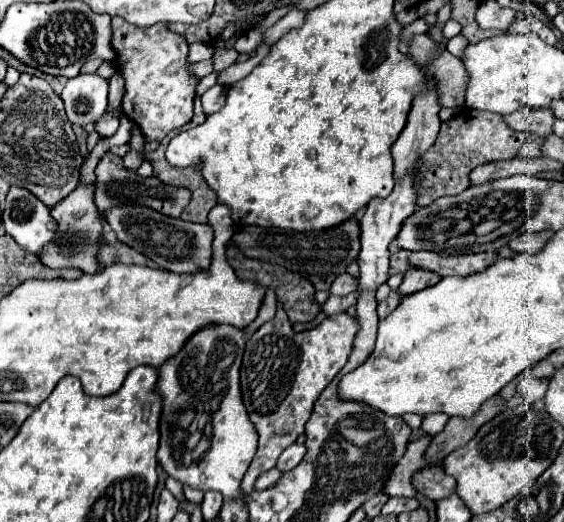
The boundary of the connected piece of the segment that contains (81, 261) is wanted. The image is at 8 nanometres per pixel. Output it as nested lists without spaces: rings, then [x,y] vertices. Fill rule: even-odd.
[[[77,187],[75,191],[71,191],[63,201],[59,201],[59,205],[55,205],[53,209],[53,217],[57,219],[57,223],[61,225],[61,235],[59,241],[49,245],[43,255],[41,261],[47,267],[53,269],[63,269],[63,267],[79,267],[85,273],[95,273],[99,269],[95,253],[97,253],[97,239],[101,229],[99,223],[99,211],[93,203],[93,187]]]

